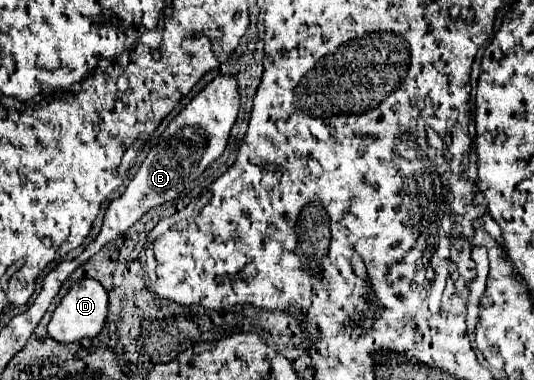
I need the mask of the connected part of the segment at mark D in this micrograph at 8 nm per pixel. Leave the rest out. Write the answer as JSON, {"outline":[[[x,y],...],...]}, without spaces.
{"outline":[[[81,279],[71,285],[69,293],[57,305],[51,321],[49,321],[49,335],[59,343],[71,343],[85,337],[99,335],[107,317],[107,291],[95,279]]]}

